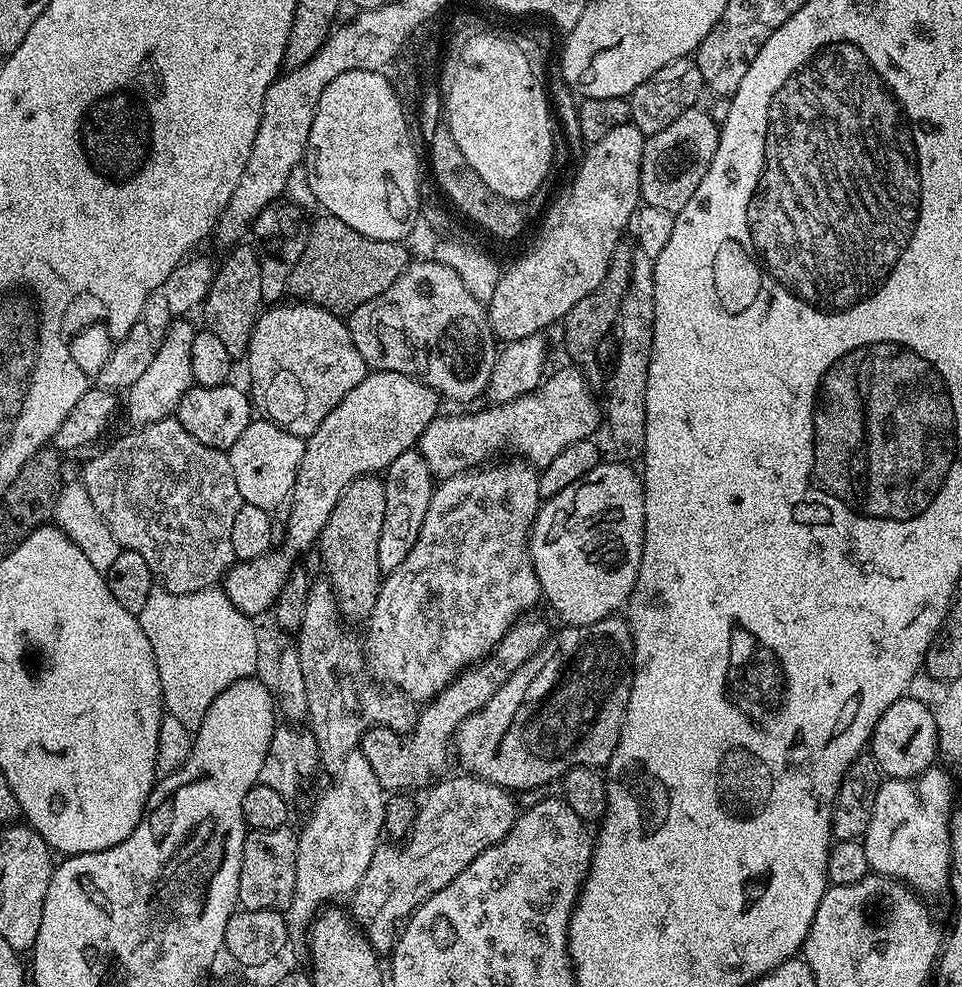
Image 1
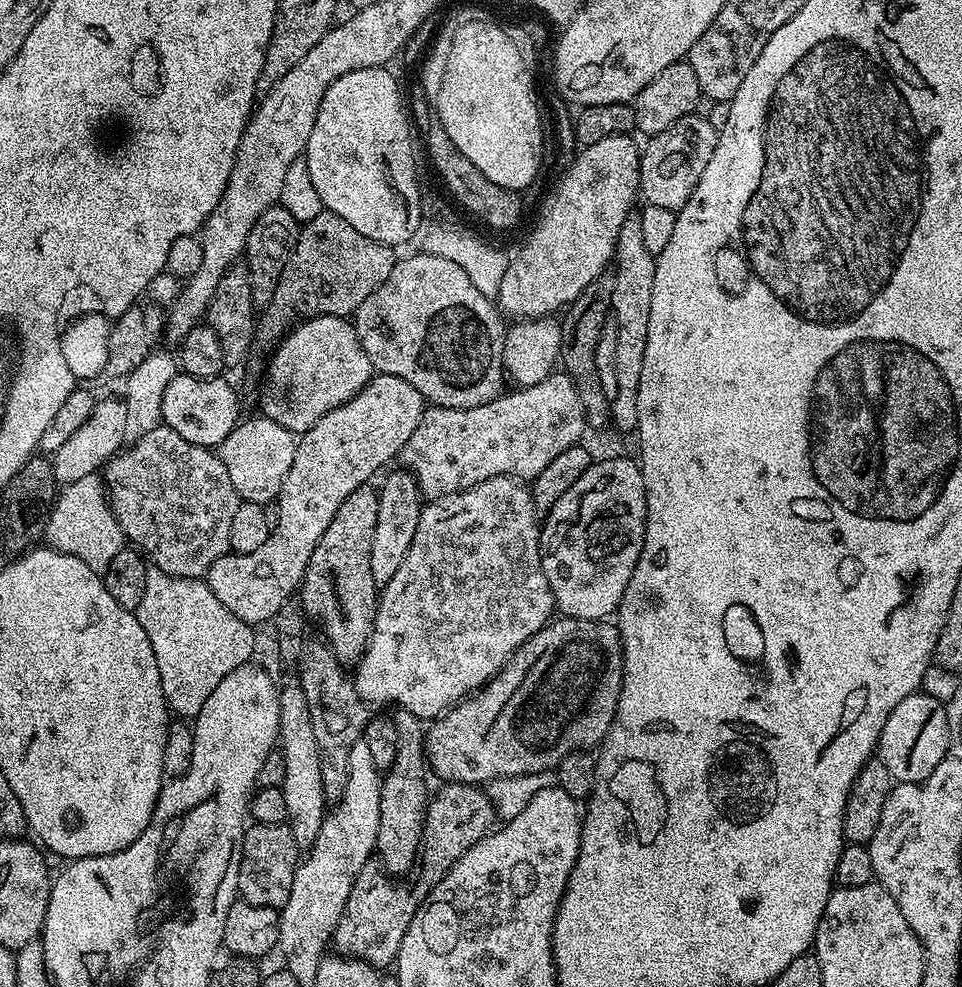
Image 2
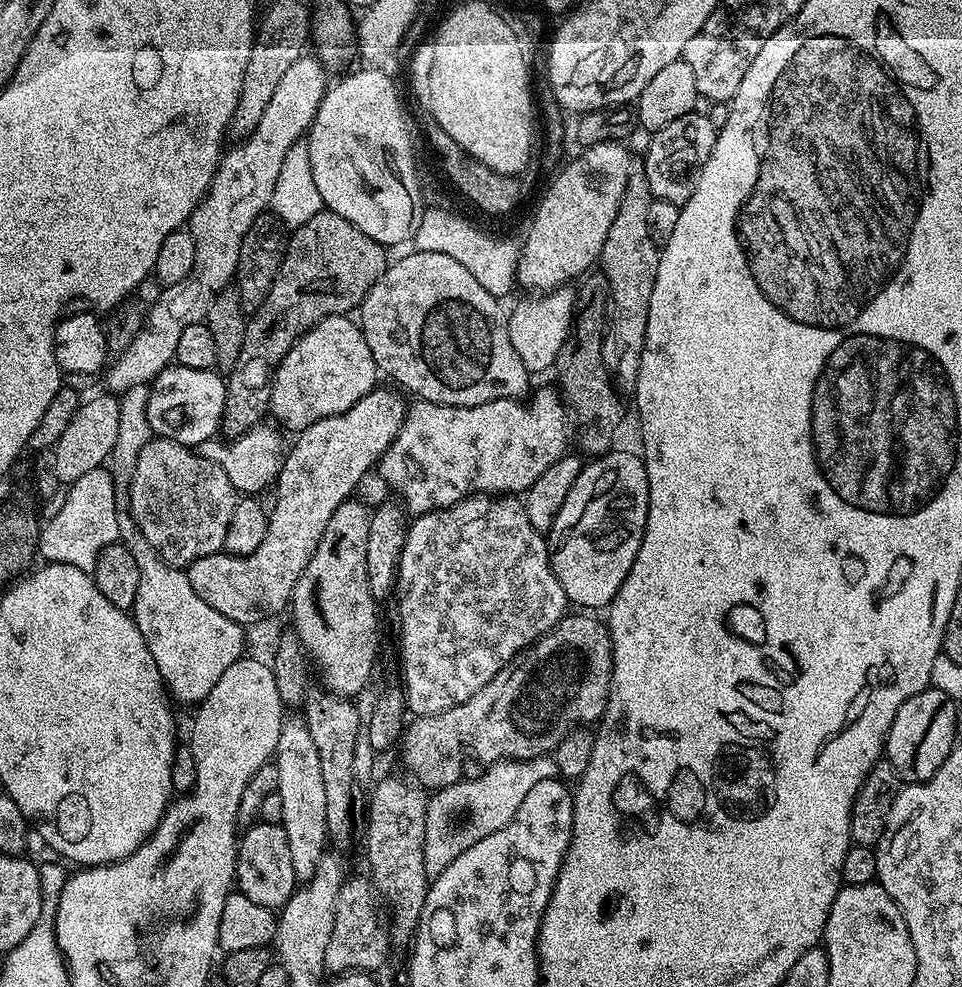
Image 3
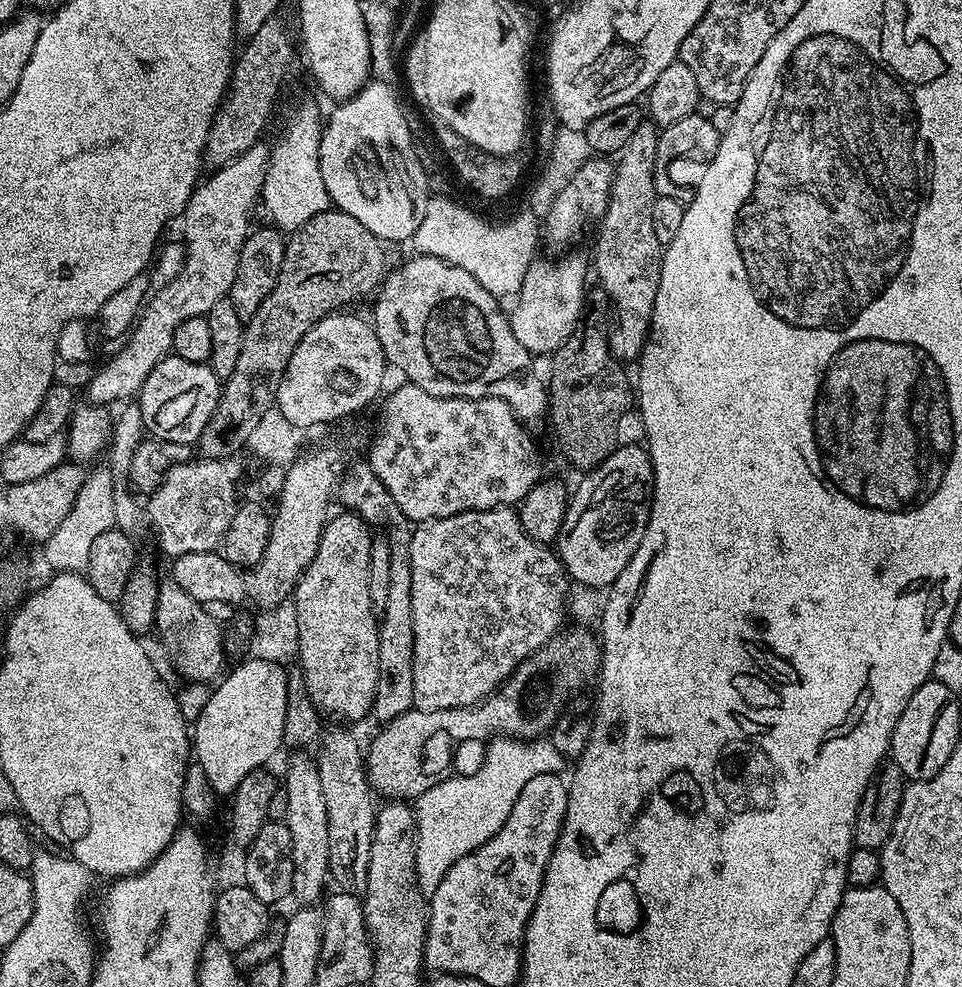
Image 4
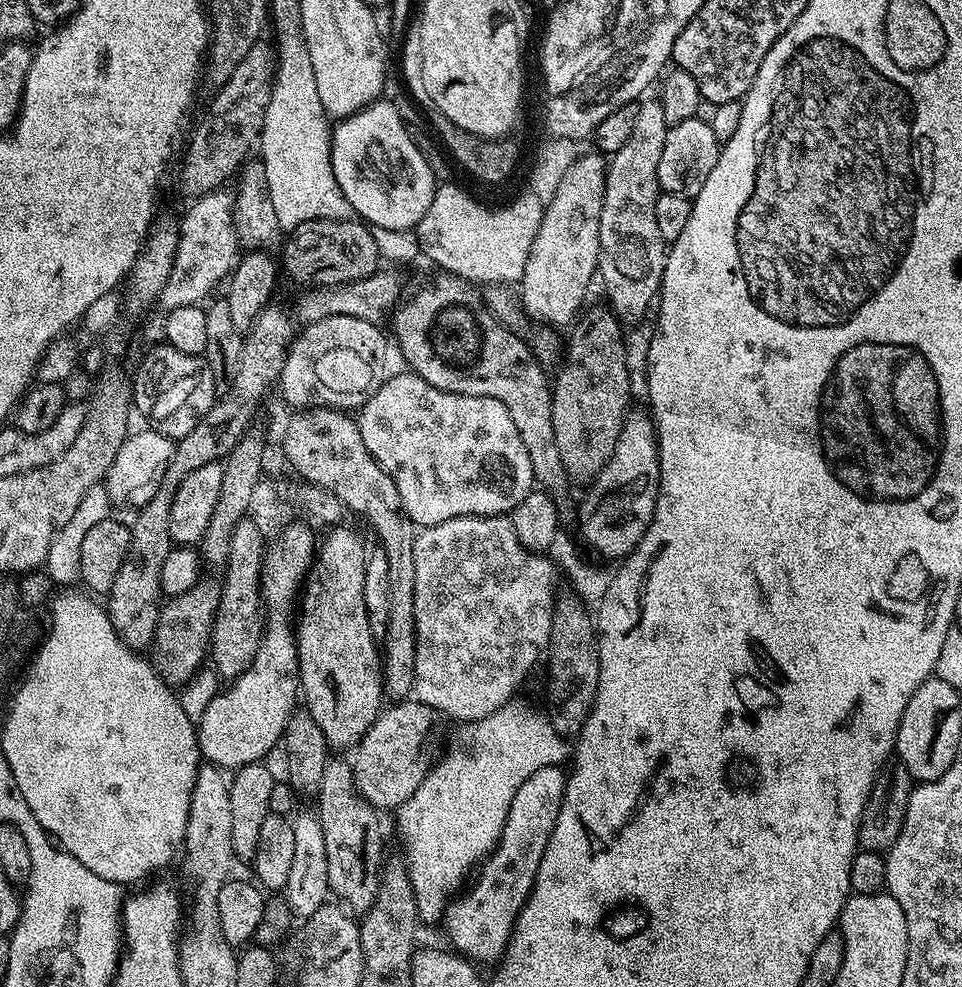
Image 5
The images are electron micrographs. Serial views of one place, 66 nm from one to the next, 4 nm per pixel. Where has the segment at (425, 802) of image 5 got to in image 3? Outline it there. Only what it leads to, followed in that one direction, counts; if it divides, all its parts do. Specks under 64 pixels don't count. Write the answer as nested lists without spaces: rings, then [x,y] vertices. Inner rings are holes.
[[[551,755],[539,756],[533,760],[497,760],[487,765],[481,776],[473,780],[462,778],[449,788],[441,788],[428,801],[426,813],[426,834],[424,835],[424,865],[426,874],[435,878],[462,854],[462,850],[470,850],[474,842],[502,830],[514,814],[518,814],[518,806],[530,794],[530,789],[537,782],[554,780],[560,776],[558,766],[552,761]],[[451,816],[468,816],[464,824],[456,824],[451,828],[448,819]]]

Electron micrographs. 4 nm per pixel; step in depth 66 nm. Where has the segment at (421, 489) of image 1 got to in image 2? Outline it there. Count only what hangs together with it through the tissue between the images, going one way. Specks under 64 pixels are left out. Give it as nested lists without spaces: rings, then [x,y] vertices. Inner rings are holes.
[[[407,470],[389,471],[381,484],[378,484],[378,518],[374,522],[374,538],[370,542],[370,574],[378,586],[386,585],[402,566],[410,542],[414,542],[414,530],[418,530],[418,518],[422,507],[420,488],[416,479]]]

